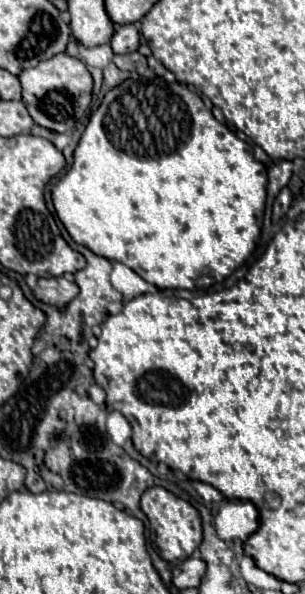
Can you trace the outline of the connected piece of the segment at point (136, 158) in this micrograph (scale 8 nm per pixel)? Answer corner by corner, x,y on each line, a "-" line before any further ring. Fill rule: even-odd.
158,76
140,78
140,80
130,78
130,80
124,80
120,86
108,90
98,110
90,116
90,122
74,150
72,168
52,188
52,202
60,222
64,224
64,228
68,230
70,238
76,244
82,244
94,254
100,254
108,260
124,262
126,266
136,270
140,278
144,278
146,282
152,282
158,288
194,288
200,284
200,280
206,280
206,282
212,280
214,284
222,282
236,268
240,268
244,260
252,254
258,238
261,237
267,182
266,166
254,158
250,144
236,138
224,124
220,124
198,94
194,94
180,82
170,84

